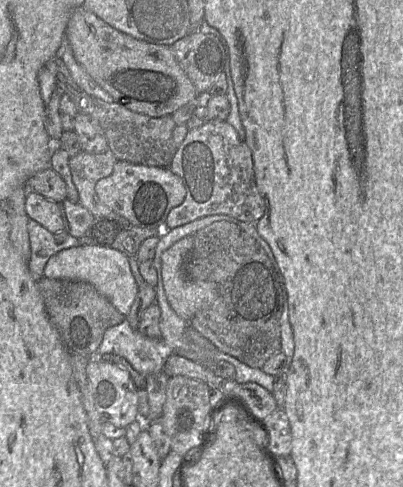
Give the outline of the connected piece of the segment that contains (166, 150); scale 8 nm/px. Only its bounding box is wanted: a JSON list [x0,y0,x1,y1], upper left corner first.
[46,55,178,167]

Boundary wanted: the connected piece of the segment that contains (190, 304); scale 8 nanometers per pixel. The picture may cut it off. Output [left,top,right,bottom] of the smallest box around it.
[161,235,218,321]

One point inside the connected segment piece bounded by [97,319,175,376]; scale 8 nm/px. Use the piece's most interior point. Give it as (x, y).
(147, 355)

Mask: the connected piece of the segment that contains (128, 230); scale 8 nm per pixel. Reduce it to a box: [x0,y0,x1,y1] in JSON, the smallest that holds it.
[79,214,170,258]

